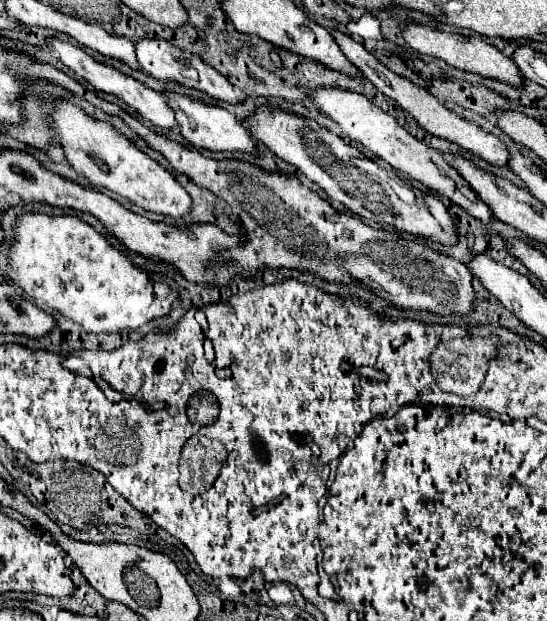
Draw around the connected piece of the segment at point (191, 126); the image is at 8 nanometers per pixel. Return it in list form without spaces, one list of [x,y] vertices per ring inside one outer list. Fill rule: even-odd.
[[[161,92],[167,98],[167,104],[171,110],[175,110],[175,120],[179,122],[179,132],[195,146],[195,148],[207,148],[207,150],[241,150],[241,152],[255,152],[257,142],[247,134],[247,128],[241,124],[241,120],[215,106],[215,104],[205,104],[203,100],[195,100],[191,96],[179,94],[179,92]]]

